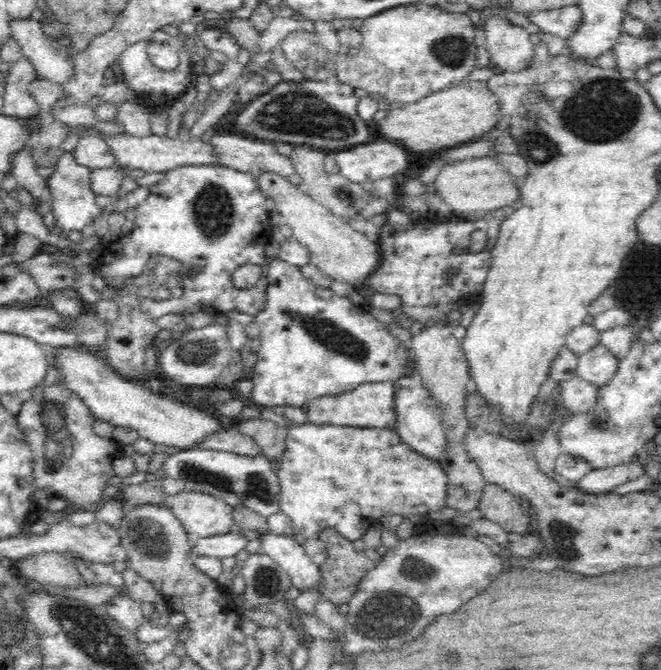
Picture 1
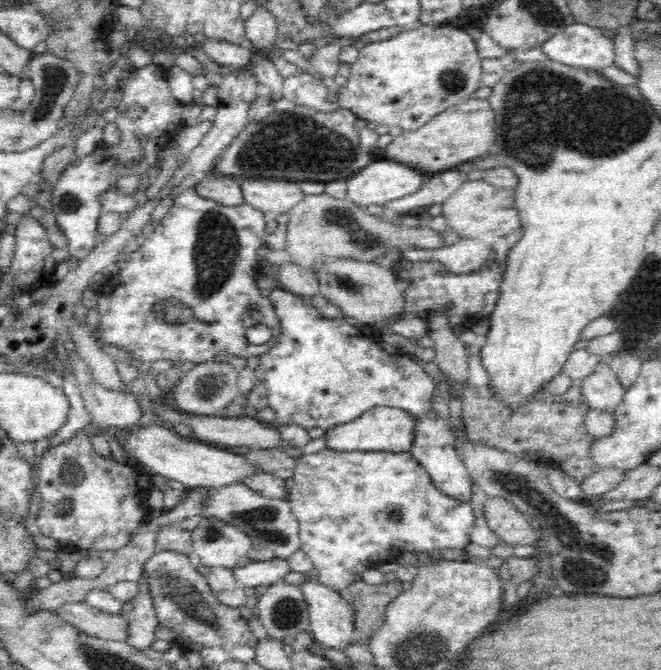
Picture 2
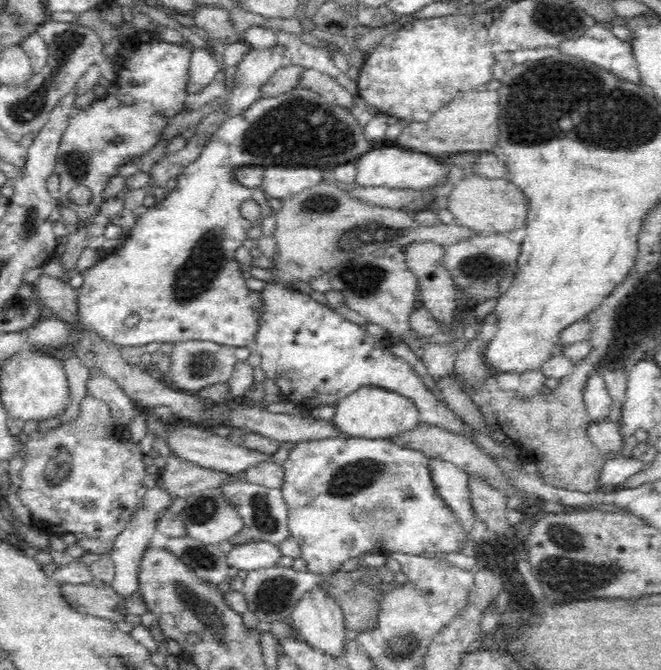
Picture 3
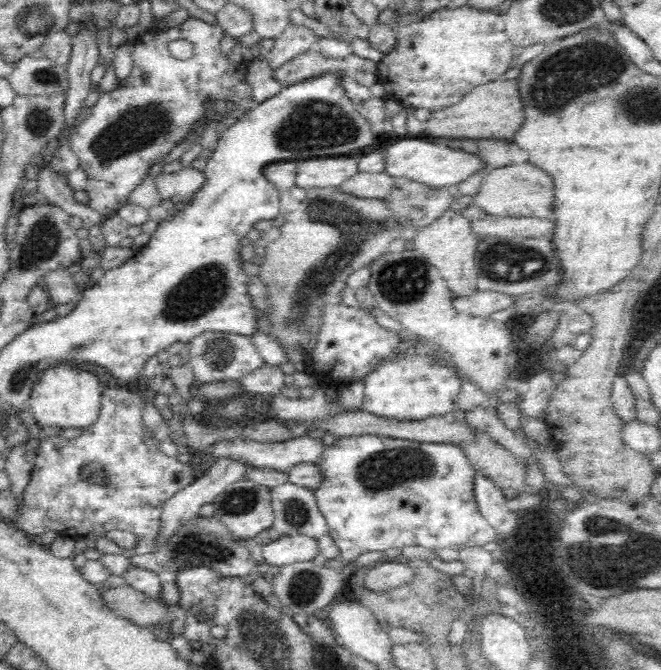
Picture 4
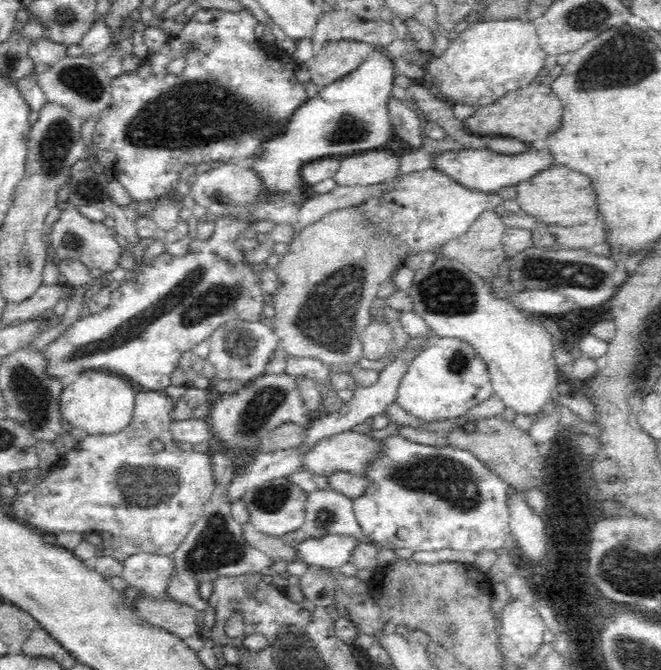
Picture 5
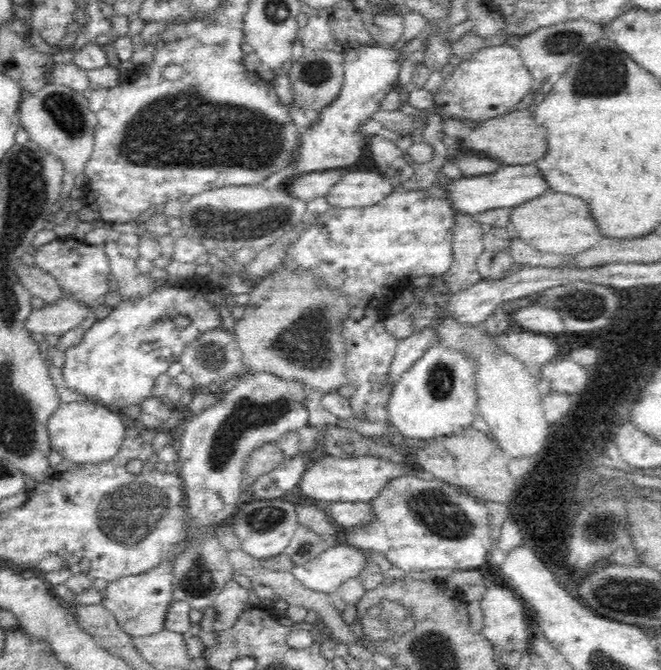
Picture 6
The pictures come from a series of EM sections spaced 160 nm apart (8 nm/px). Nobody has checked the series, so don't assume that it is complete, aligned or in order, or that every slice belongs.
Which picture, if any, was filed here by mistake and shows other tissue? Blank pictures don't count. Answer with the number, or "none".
none

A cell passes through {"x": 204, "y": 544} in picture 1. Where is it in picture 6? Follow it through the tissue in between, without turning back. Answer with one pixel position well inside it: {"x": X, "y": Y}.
{"x": 328, "y": 573}

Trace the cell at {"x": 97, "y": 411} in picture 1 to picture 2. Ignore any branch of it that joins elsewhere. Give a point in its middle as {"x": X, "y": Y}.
{"x": 168, "y": 457}

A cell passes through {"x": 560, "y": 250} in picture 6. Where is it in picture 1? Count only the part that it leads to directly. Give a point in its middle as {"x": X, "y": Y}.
{"x": 481, "y": 185}

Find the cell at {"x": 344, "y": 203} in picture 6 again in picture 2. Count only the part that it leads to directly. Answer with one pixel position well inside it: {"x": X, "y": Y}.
{"x": 261, "y": 195}

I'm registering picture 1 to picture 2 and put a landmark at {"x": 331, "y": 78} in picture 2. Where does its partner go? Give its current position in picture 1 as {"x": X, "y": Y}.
{"x": 335, "y": 49}

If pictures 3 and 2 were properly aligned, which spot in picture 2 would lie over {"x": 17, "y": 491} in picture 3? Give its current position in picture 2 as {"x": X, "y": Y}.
{"x": 31, "y": 521}

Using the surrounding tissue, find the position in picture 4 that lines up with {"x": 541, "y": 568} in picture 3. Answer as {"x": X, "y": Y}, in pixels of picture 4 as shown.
{"x": 569, "y": 556}

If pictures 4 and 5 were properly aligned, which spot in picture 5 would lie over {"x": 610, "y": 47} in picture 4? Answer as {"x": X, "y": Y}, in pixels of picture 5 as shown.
{"x": 642, "y": 52}

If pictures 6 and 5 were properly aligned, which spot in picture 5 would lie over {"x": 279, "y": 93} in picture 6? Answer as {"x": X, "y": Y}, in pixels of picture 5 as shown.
{"x": 297, "y": 69}

